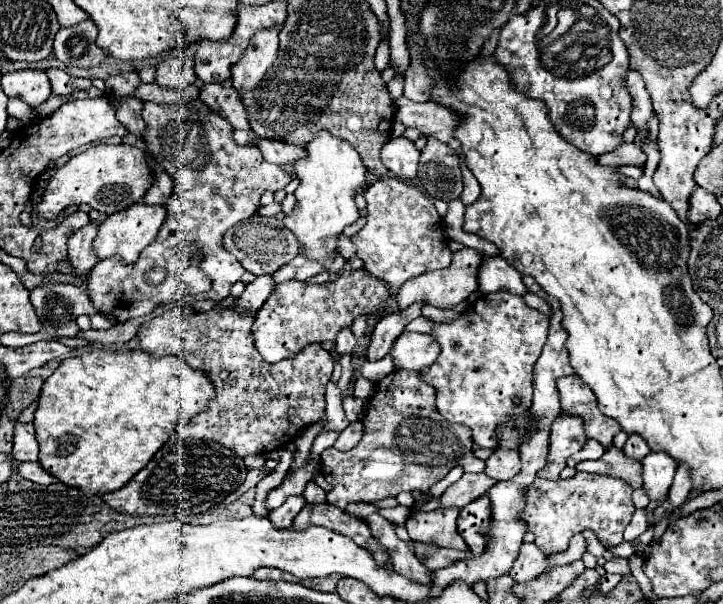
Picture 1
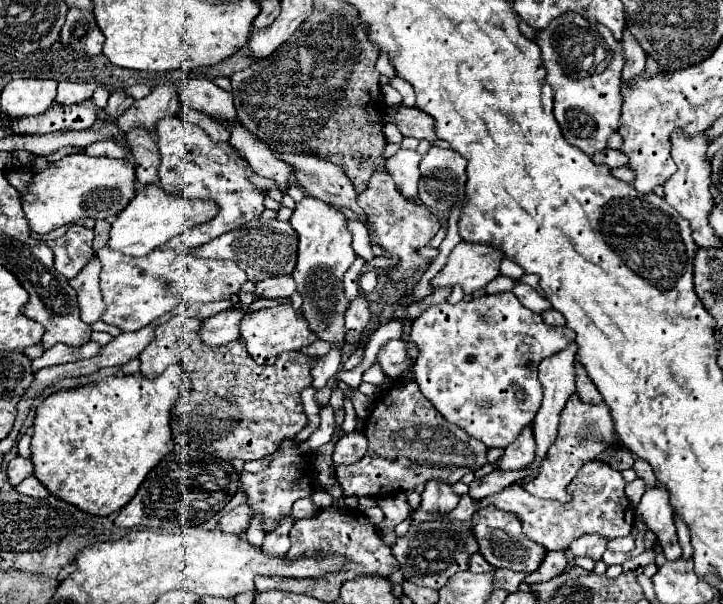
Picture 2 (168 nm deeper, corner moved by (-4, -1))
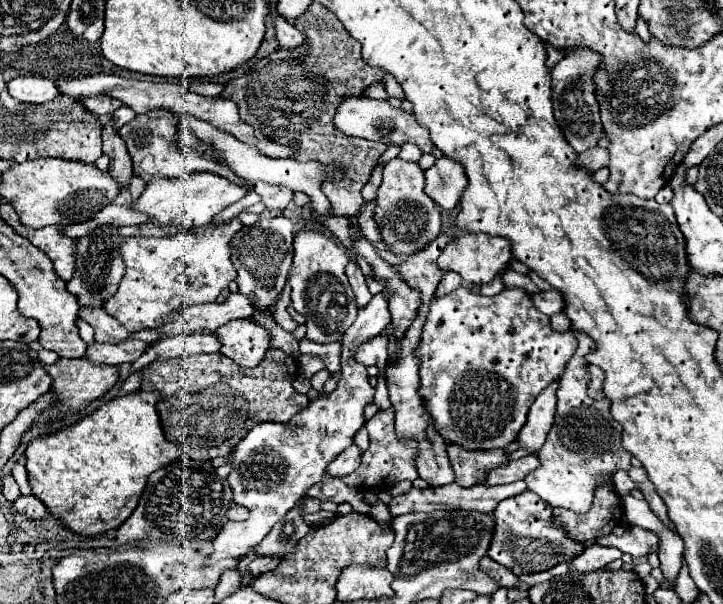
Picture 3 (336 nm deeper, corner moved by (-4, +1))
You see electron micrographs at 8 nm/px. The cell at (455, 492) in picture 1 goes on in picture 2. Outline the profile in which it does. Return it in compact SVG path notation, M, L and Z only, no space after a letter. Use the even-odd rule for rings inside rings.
M525 467L523 471L491 471L489 475L473 481L469 485L469 495L473 501L483 499L491 493L503 491L507 485L517 483L517 479L523 479L525 475L529 475L529 467Z

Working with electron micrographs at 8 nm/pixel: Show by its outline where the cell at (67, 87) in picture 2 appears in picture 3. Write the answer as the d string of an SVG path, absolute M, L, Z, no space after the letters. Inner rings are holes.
M93 95L93 97L79 97L79 101L83 103L83 107L91 113L97 113L97 115L109 115L113 113L115 109L119 109L123 103L109 97L109 95Z

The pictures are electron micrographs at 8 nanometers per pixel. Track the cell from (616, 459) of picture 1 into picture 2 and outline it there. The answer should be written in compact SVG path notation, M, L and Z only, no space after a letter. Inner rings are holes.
M635 479L633 483L629 483L629 485L625 487L625 493L627 493L627 497L631 499L631 503L637 505L637 503L641 501L641 495L645 493L645 483L643 483L641 479Z

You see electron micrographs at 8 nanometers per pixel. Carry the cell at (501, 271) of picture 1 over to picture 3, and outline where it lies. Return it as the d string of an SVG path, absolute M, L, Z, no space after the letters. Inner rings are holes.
M553 289L551 291L545 291L545 293L533 293L531 295L531 301L545 315L555 315L555 313L559 313L563 309L561 293L557 293Z

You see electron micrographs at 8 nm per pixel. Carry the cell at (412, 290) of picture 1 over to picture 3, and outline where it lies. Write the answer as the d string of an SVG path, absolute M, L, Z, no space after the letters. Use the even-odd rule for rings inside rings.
M471 233L471 235L461 235L455 241L451 241L443 253L437 259L437 265L441 271L455 271L459 273L465 281L469 283L491 283L511 261L511 245L503 237L493 237L485 233Z

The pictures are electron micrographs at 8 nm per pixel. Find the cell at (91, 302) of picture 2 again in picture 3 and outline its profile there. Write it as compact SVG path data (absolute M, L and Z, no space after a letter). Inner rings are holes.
M81 307L79 317L95 329L97 341L125 341L129 337L129 331L103 307Z

